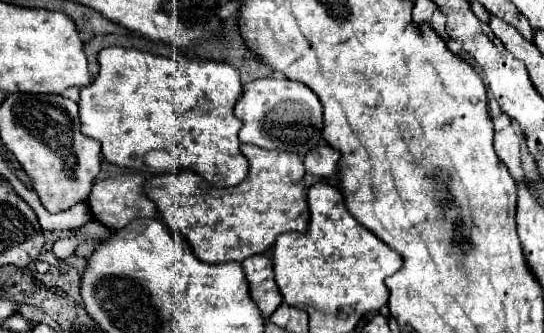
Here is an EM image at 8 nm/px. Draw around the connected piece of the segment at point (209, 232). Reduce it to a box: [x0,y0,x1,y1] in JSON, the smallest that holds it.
[144,145,310,317]

